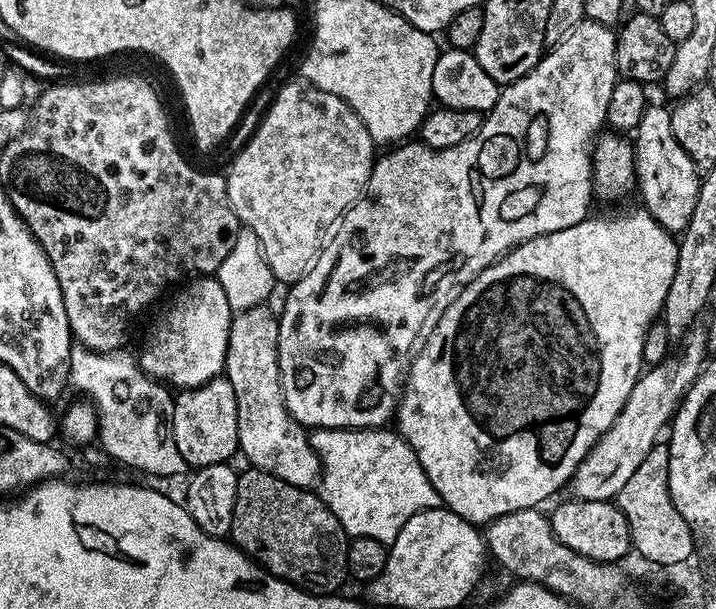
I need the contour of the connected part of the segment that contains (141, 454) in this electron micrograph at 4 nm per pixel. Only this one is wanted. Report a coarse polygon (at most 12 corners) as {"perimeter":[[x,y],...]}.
{"perimeter":[[128,350],[70,354],[99,447],[148,476],[186,472],[169,389]]}

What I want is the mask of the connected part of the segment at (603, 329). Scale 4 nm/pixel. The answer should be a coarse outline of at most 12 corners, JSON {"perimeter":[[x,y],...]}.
{"perimeter":[[522,242],[435,317],[394,424],[487,526],[642,375],[678,244]]}

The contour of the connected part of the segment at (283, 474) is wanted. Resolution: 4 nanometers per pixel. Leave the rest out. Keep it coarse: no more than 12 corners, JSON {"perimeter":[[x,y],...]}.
{"perimeter":[[277,313],[232,317],[223,375],[238,452],[290,486],[320,483],[284,405]]}

